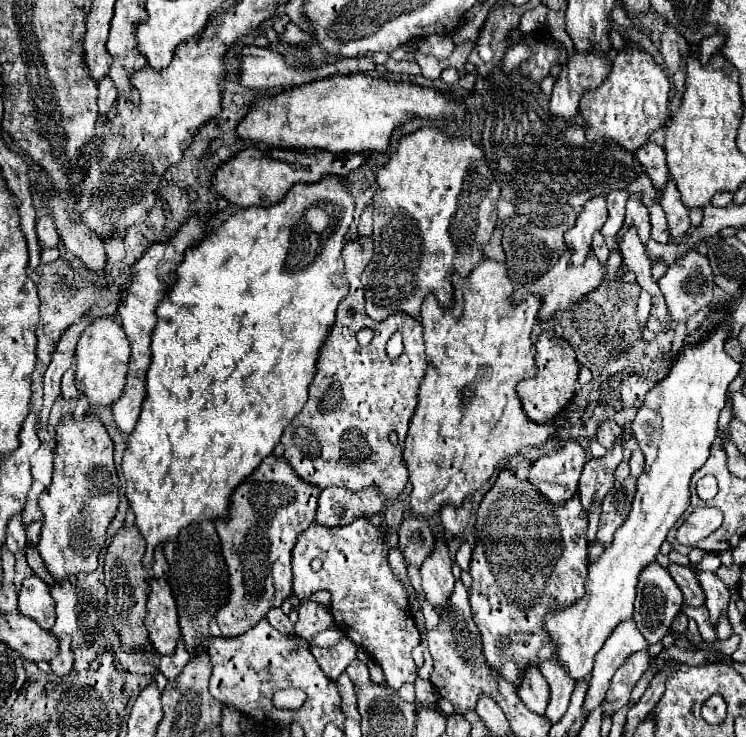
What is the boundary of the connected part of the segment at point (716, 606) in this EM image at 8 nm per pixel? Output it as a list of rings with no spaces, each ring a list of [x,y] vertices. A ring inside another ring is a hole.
[[[703,571],[699,573],[699,583],[707,595],[705,599],[705,607],[709,609],[709,617],[711,617],[711,623],[715,625],[717,619],[721,617],[721,613],[727,611],[727,605],[729,605],[729,589],[723,581],[719,581],[715,577],[715,573],[711,571]]]

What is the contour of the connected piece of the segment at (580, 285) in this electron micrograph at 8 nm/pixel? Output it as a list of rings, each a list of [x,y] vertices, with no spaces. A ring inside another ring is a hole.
[[[563,253],[563,257],[559,257],[557,265],[553,269],[549,269],[549,273],[545,273],[543,277],[535,279],[535,281],[531,281],[527,285],[517,287],[515,293],[511,295],[511,301],[513,303],[521,303],[529,295],[537,295],[541,299],[539,319],[547,321],[557,311],[567,311],[575,301],[579,301],[583,295],[587,295],[595,287],[599,287],[601,285],[601,275],[603,275],[603,269],[601,269],[601,265],[599,265],[599,261],[597,261],[597,257],[593,253],[587,257],[585,265],[581,265],[581,267],[569,267],[569,253]]]

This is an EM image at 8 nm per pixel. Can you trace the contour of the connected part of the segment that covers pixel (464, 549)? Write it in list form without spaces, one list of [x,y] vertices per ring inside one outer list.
[[[463,543],[463,545],[459,547],[457,555],[455,555],[455,563],[457,563],[461,569],[469,569],[469,567],[471,567],[471,553],[473,553],[471,545],[469,545],[469,543]]]

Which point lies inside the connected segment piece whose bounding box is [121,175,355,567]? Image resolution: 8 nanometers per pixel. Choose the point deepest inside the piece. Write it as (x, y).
(234, 349)

